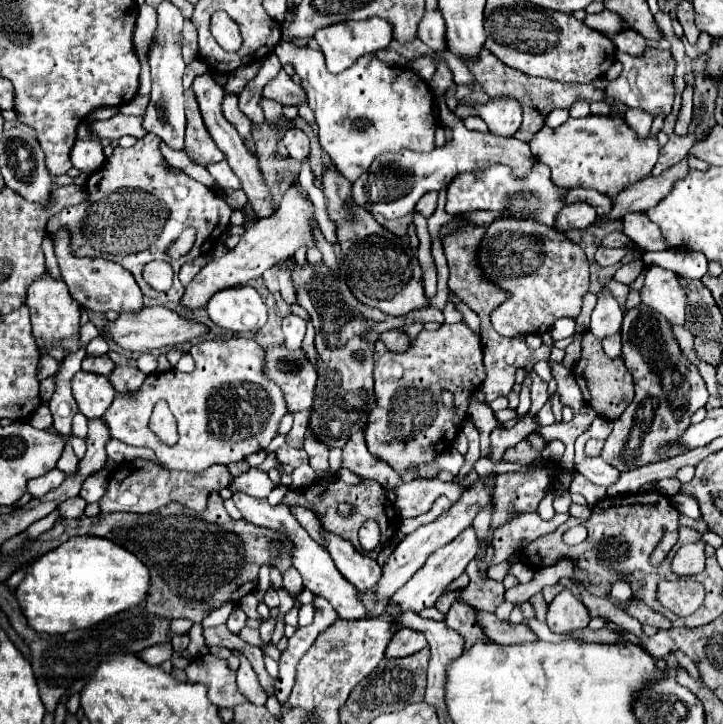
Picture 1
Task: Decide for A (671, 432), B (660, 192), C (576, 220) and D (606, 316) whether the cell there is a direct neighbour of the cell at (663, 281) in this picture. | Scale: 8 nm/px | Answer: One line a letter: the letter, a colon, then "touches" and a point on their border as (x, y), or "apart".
A: touches (657, 312)
B: apart
C: apart
D: apart

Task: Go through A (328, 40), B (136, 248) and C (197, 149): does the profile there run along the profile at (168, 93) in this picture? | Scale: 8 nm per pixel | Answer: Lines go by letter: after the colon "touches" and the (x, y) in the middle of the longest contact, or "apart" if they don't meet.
A: apart
B: touches (156, 135)
C: touches (184, 134)

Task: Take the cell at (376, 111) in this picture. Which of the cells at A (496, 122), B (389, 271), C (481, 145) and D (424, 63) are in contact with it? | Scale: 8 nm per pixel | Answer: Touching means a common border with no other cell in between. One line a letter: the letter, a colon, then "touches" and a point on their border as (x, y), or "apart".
A: apart
B: touches (342, 174)
C: touches (394, 152)
D: touches (418, 76)

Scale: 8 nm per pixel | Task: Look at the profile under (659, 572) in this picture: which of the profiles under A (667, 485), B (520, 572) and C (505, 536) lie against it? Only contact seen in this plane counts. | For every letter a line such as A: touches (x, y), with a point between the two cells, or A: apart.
A: touches (662, 492)
B: touches (527, 563)
C: touches (546, 534)

